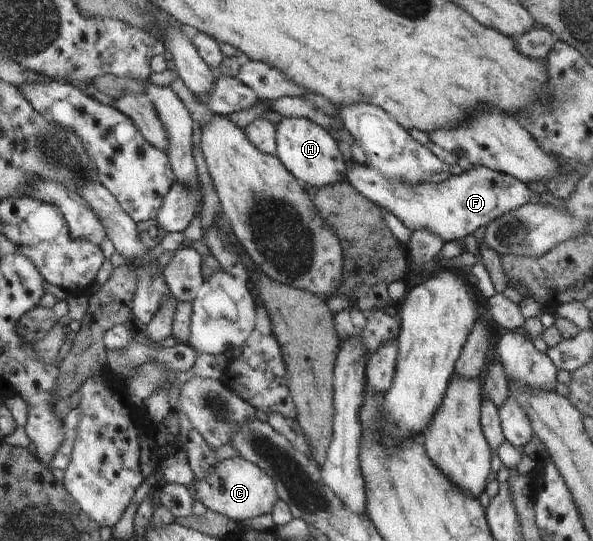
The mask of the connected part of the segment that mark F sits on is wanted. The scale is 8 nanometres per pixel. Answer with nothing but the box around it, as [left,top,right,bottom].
[346,159,533,243]

